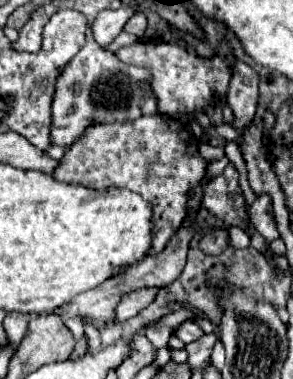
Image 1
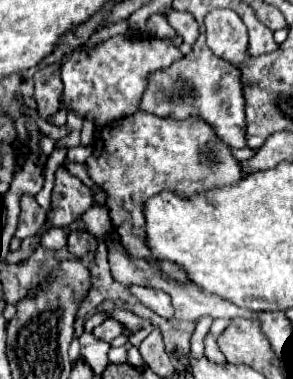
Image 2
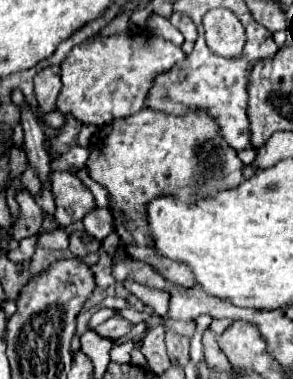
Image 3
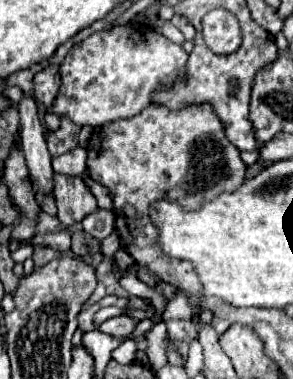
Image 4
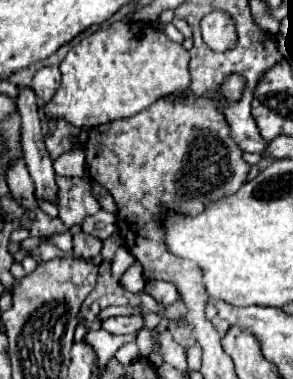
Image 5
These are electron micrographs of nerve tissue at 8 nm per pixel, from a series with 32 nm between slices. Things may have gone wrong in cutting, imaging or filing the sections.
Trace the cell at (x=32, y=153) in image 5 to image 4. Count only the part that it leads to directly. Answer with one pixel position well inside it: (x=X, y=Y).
(x=39, y=159)

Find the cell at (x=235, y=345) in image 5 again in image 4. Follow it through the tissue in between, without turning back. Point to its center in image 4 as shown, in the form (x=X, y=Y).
(x=241, y=343)

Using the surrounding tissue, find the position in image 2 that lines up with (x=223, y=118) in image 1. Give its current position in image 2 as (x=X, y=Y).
(x=69, y=118)

